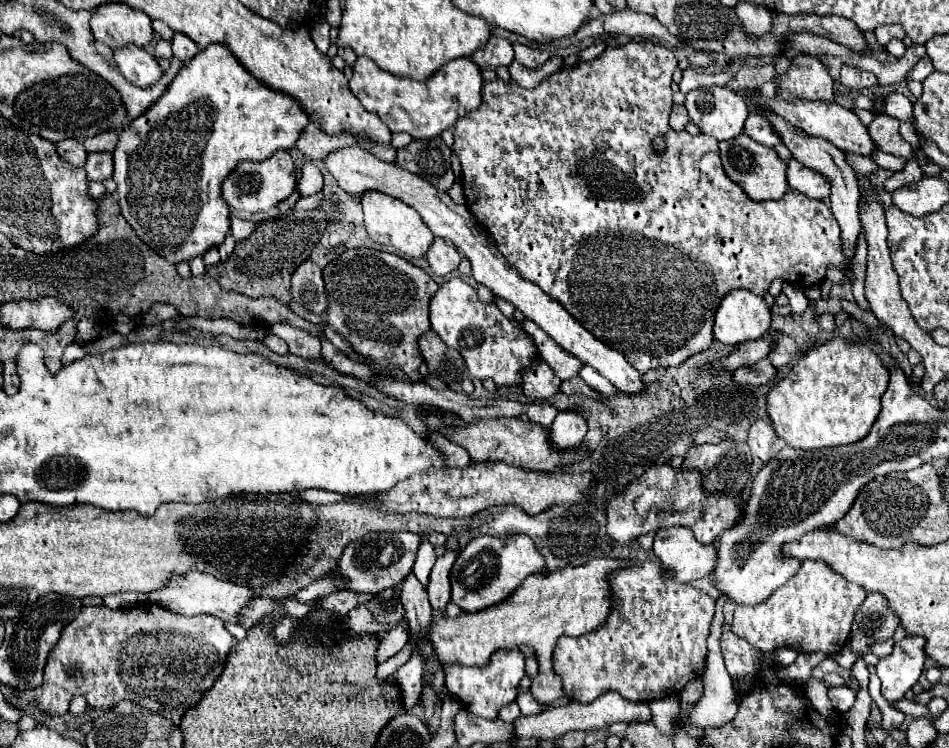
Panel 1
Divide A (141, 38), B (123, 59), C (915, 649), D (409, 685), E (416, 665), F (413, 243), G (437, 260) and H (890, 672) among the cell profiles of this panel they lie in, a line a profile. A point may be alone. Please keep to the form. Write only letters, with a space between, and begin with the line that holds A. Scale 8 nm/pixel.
A
B
C H
D E
F
G

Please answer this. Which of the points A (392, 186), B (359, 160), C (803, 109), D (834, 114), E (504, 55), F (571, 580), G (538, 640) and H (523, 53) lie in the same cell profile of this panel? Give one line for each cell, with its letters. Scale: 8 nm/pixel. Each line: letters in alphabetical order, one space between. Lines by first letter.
A B
C D
E
F G
H

